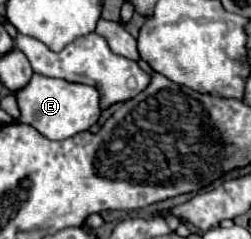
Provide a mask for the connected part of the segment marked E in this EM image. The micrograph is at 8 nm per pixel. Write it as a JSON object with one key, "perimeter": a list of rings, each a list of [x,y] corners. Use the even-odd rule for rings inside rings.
{"perimeter":[[[34,75],[24,87],[24,91],[16,93],[18,107],[20,107],[20,123],[28,123],[36,127],[44,137],[52,141],[64,141],[68,137],[74,137],[76,133],[88,131],[102,115],[100,111],[100,93],[82,83],[70,83],[64,79]]]}

